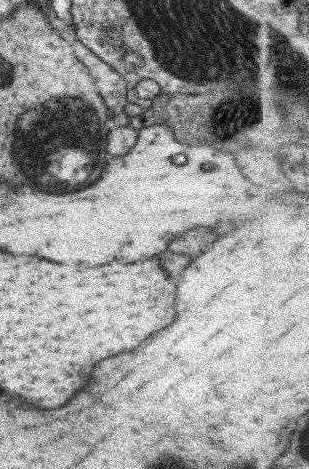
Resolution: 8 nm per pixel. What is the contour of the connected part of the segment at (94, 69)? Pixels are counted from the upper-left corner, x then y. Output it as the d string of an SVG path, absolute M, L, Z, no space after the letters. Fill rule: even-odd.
M63 27L59 31L61 39L65 39L73 55L87 68L89 75L94 79L97 93L102 97L108 111L113 115L123 113L123 107L127 105L126 81L106 63L103 63L96 55L93 55L78 39L73 29Z

